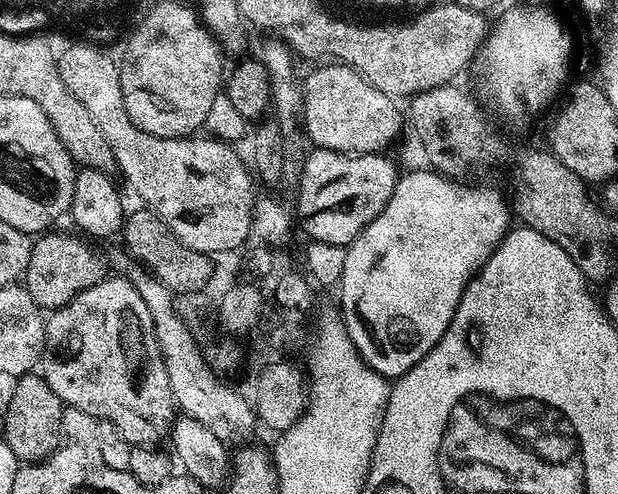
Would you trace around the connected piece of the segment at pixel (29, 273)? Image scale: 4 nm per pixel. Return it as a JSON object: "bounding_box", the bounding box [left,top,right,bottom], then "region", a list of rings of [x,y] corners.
{"bounding_box":[22,230,110,310],"region":[[[49,230],[32,240],[30,262],[22,279],[23,288],[42,310],[66,306],[75,296],[82,294],[82,290],[98,286],[98,282],[107,280],[110,275],[108,264],[104,261],[103,254],[95,248],[95,243],[89,242],[75,231],[56,231]]]}

